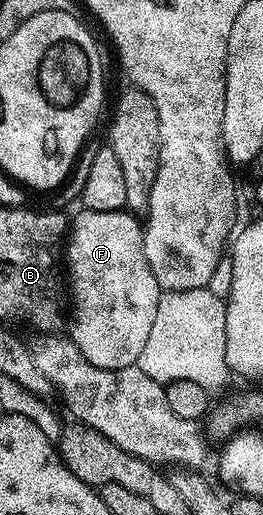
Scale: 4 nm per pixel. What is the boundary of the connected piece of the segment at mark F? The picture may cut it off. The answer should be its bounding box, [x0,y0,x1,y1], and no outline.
[66,210,162,370]

